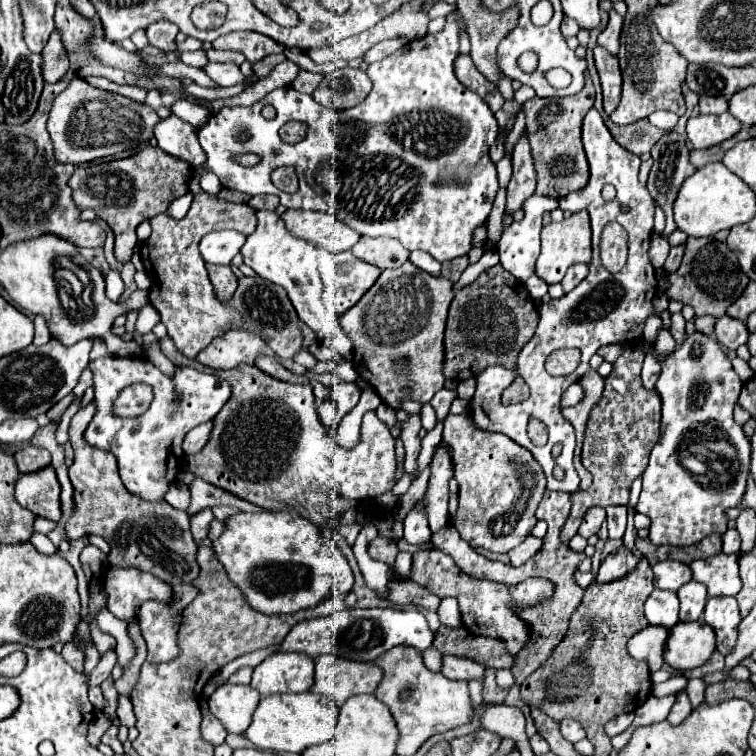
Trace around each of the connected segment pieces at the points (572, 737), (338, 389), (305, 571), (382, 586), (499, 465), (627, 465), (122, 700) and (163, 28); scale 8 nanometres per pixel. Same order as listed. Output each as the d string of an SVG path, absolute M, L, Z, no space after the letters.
M566 718L566 720L562 720L560 722L560 732L562 732L562 736L568 740L568 742L578 742L578 740L582 740L582 738L586 738L586 732L584 732L584 728L576 722L576 720L572 720L572 718Z
M340 382L330 388L330 400L338 404L338 416L346 416L346 412L358 404L358 398L360 390L354 382Z
M292 506L262 512L238 512L226 518L224 526L224 532L212 542L216 560L220 560L228 578L240 588L248 606L260 614L294 614L298 610L312 608L328 598L348 594L354 584L354 574L336 542L332 538L324 538L318 526L306 520Z
M370 522L362 525L362 529L352 546L354 556L359 569L364 577L366 586L370 586L374 592L386 594L388 584L387 564L374 561L367 553L367 546L370 541L379 535L377 528Z
M470 414L446 418L443 440L454 448L454 478L460 486L458 510L450 516L452 526L472 548L484 548L504 554L530 536L536 526L534 510L546 490L546 476L540 464L526 448L518 446L504 434L480 430L472 424Z
M626 348L612 364L610 376L604 380L604 392L598 404L592 408L584 432L582 466L592 474L588 490L572 494L572 510L562 528L562 542L568 544L578 532L578 526L592 506L628 504L632 482L648 466L648 456L660 436L660 396L656 390L646 390L640 380L640 368L644 352L640 348Z
M118 696L118 708L116 708L118 720L120 724L124 724L127 728L133 727L136 724L136 716L132 710L132 702L128 696Z
M168 20L152 22L152 24L146 28L146 34L148 34L150 44L158 46L162 52L176 52L176 42L174 42L176 32L178 32L176 24L172 24L172 22L168 22Z

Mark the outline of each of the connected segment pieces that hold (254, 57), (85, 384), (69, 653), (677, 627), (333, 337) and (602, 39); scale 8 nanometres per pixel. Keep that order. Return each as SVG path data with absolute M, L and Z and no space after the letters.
M232 32L232 34L220 36L212 42L212 48L242 52L246 56L246 60L252 64L262 60L264 56L284 52L282 44L278 44L272 38L258 34L258 32Z
M86 368L86 370L82 372L82 376L80 376L80 380L78 380L76 388L74 388L76 398L82 398L82 394L84 394L90 386L92 386L92 372L90 372L90 368Z
M76 642L72 644L66 644L64 648L62 648L62 656L64 656L64 660L76 670L76 672L80 672L82 670L82 664L84 664L84 654L80 652L80 648L76 646Z
M704 620L678 622L670 628L664 660L674 670L690 670L708 662L716 650L716 636Z
M260 210L258 228L254 234L250 234L246 238L246 244L242 246L242 254L244 254L244 264L248 264L258 276L286 288L300 320L316 332L316 336L322 344L334 346L344 360L352 360L352 340L340 328L338 314L334 310L326 308L326 304L322 300L324 284L318 274L318 248L314 244L292 236L286 230L284 220L276 212Z
M610 10L610 20L608 20L606 28L600 32L598 44L604 46L610 54L618 54L620 30L622 30L622 16L616 10Z

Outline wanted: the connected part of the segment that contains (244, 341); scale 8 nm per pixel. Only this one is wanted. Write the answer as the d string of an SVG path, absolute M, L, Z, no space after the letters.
M232 328L224 332L224 336L212 340L212 344L208 344L208 348L204 348L196 356L196 360L216 370L230 370L236 368L238 364L254 364L258 354L274 356L272 348L264 344L262 336Z

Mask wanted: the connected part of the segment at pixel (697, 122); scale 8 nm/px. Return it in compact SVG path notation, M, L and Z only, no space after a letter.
M728 112L720 116L692 116L686 126L688 140L694 148L710 148L716 146L728 138L732 138L742 124L732 118Z

